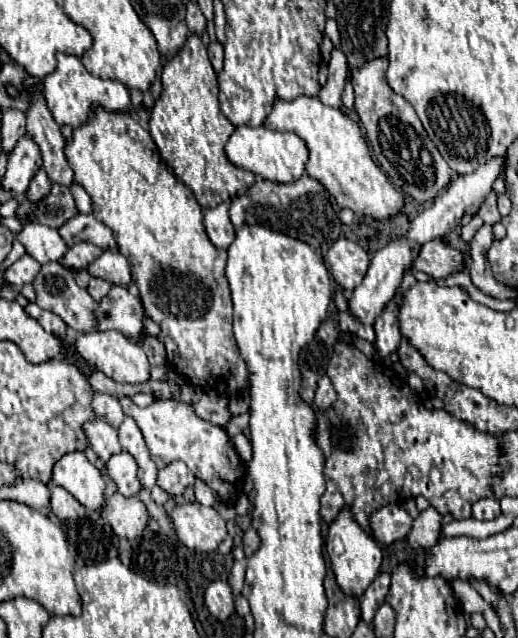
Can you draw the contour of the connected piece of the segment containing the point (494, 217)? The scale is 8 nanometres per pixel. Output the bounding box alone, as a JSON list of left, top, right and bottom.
[478,192,500,224]

